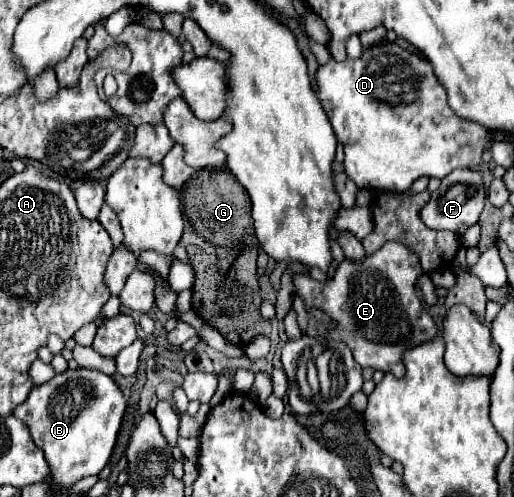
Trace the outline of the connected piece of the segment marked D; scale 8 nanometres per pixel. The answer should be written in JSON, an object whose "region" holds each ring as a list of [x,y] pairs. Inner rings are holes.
{"region":[[[380,41],[364,49],[358,59],[330,59],[318,67],[314,83],[336,137],[344,145],[344,171],[358,189],[388,189],[402,193],[424,175],[444,179],[454,169],[474,169],[482,161],[482,153],[492,137],[486,127],[460,119],[450,109],[446,89],[436,79],[434,69],[424,55],[404,49],[398,43]]]}

